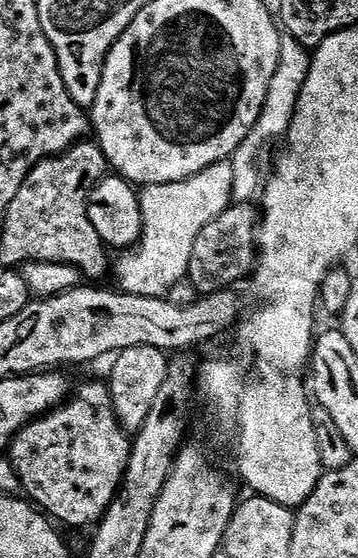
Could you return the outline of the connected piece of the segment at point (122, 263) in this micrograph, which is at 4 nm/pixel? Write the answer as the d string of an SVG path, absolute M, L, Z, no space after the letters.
M232 160L220 161L219 163L211 163L211 167L207 167L203 171L199 171L199 175L191 175L182 181L175 183L159 183L158 185L146 185L140 190L141 210L143 211L143 231L141 232L141 240L137 242L134 251L125 251L120 254L121 257L115 261L115 269L117 265L117 281L120 292L130 293L131 295L139 295L140 297L164 297L168 298L169 293L176 287L180 281L186 280L189 272L189 264L191 263L191 247L195 247L195 239L199 239L199 231L203 231L203 227L207 227L207 223L211 223L215 219L219 219L219 215L223 215L223 211L227 211L230 205L234 204L233 200L233 184L235 183L235 171L233 170Z

